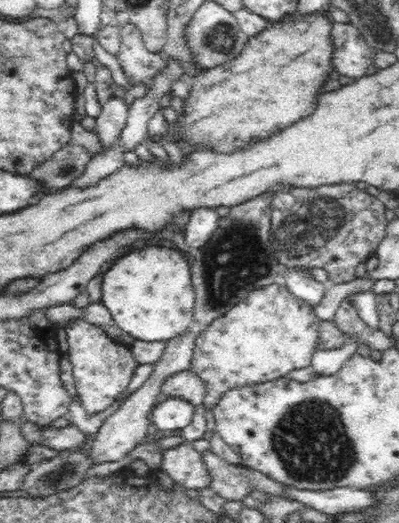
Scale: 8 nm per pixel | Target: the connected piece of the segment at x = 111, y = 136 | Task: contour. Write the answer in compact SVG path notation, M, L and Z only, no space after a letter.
M112 97L103 105L97 120L94 132L97 134L103 147L112 147L122 136L128 118L129 107L121 98Z

